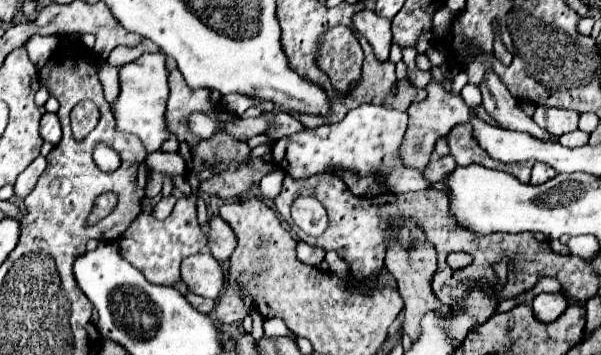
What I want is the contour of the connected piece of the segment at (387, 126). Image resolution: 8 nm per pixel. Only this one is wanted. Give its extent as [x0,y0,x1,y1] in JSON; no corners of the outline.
[272,104,430,192]

